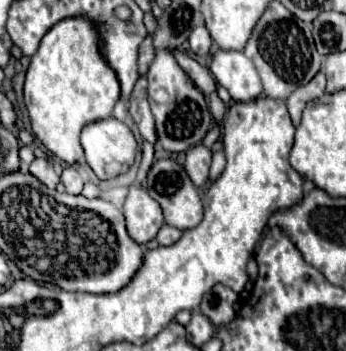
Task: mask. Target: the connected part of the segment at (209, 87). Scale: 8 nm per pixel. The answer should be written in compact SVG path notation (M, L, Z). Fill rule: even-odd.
M175 49L173 55L175 55L177 63L179 63L185 71L189 71L189 73L193 75L193 81L205 91L205 95L209 95L211 91L215 91L215 79L211 77L211 73L209 73L207 67L203 67L201 63L197 63L195 59L191 59L187 53L183 53L183 51L179 51L179 49Z

